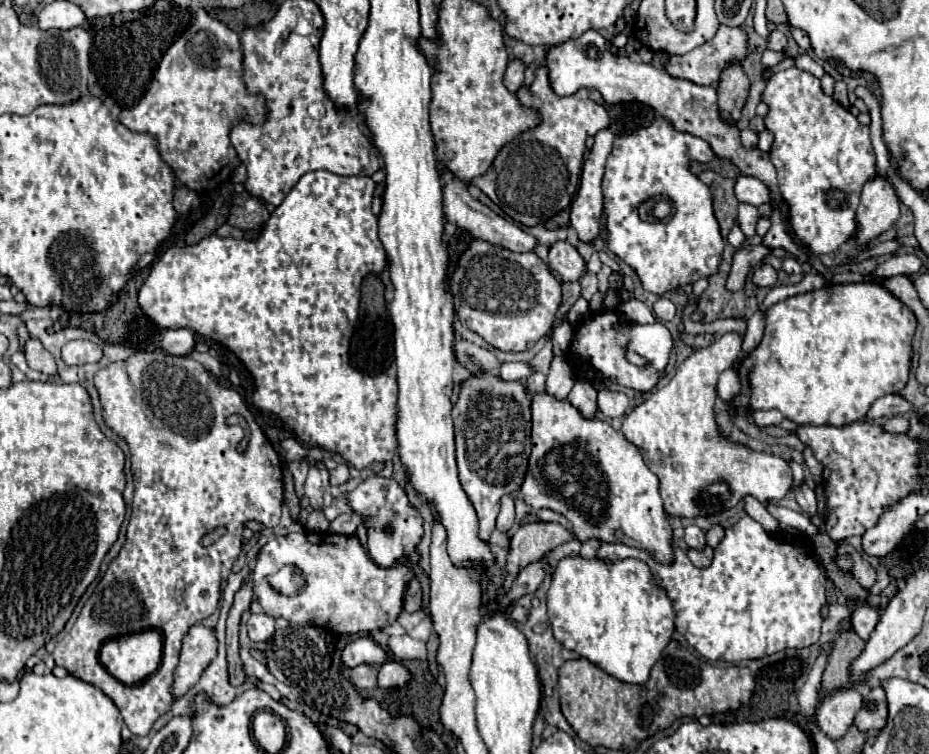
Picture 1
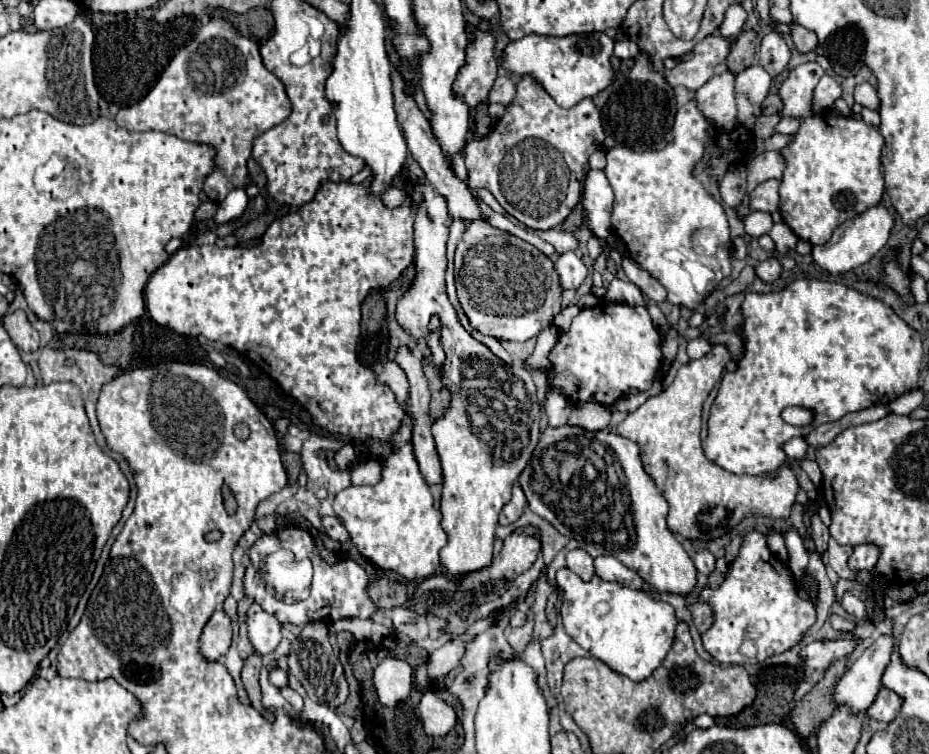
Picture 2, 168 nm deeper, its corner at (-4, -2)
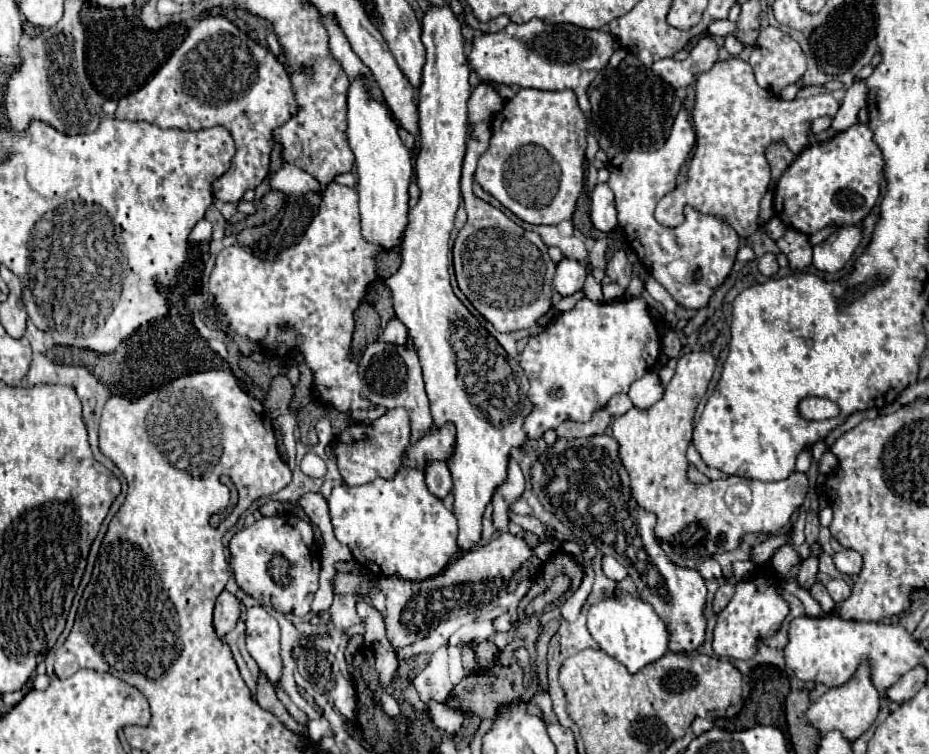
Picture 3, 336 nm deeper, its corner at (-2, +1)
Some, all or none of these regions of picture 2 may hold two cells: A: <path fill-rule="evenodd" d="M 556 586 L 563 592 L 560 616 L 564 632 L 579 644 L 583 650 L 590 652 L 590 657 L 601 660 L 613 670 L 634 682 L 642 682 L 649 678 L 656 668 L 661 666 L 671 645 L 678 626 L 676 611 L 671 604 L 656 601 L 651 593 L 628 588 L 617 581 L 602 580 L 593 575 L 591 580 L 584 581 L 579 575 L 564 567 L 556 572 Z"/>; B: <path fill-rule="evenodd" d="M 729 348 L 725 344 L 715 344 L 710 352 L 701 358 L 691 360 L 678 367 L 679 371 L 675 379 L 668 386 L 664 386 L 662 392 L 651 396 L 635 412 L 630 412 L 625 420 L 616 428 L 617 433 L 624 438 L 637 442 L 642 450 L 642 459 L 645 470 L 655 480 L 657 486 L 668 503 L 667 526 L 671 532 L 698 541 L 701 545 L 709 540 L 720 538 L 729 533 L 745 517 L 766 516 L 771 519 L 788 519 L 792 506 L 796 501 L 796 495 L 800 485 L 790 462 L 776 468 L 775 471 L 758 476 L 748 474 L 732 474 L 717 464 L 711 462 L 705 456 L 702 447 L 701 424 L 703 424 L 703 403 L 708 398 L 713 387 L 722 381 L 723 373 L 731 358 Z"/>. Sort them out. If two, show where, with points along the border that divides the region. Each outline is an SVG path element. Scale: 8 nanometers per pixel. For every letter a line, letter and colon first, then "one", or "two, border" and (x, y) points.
A: one
B: one

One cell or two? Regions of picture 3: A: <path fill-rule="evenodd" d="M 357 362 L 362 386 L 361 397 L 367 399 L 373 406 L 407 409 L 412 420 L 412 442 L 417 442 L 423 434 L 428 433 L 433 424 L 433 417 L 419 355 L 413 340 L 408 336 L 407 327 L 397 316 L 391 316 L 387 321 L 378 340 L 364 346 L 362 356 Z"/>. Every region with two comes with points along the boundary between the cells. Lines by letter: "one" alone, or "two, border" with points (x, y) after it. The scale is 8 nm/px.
A: two, border (408, 337), (404, 343), (386, 342), (380, 338)

